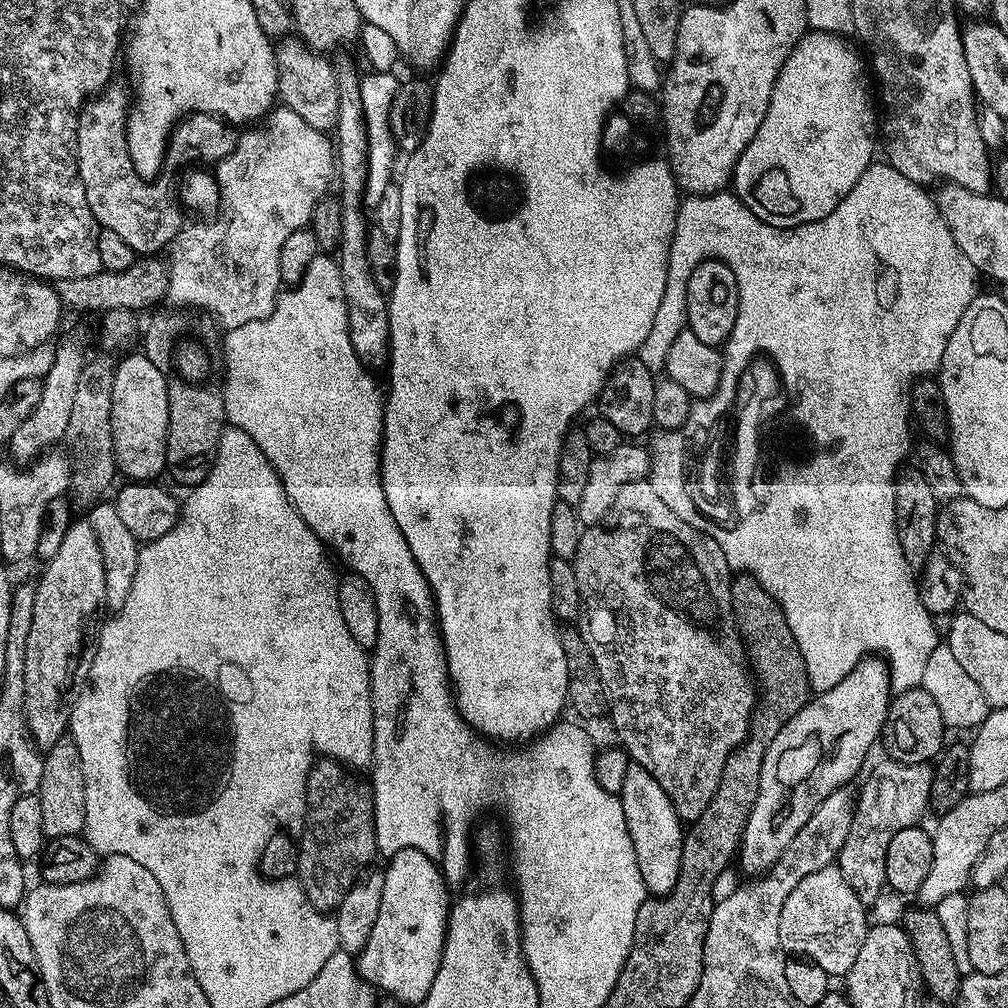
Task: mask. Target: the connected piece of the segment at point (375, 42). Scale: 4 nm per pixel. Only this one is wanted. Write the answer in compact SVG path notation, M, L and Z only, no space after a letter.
M365 23L361 27L360 46L363 46L365 54L371 66L382 72L372 72L369 76L361 75L361 100L362 100L362 114L365 120L365 136L374 138L378 147L370 154L368 159L368 173L366 174L366 182L364 183L363 201L369 204L368 208L375 210L380 200L382 199L382 192L388 183L393 179L392 176L392 159L398 153L398 145L392 139L392 132L389 130L388 119L390 118L390 110L392 103L396 97L396 90L398 87L398 80L395 80L390 73L384 72L390 69L396 56L399 57L399 49L396 48L396 43L389 36L387 32L381 27L374 26L370 23Z

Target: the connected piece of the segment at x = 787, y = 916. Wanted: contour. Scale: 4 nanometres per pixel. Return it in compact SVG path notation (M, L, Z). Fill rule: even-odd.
M835 863L828 864L822 870L814 870L814 874L806 874L806 878L802 878L802 882L790 890L790 898L786 898L782 906L782 918L778 918L780 944L785 953L822 966L829 977L847 977L864 941L866 912L864 914L863 911L865 909L860 899L846 882L839 867Z

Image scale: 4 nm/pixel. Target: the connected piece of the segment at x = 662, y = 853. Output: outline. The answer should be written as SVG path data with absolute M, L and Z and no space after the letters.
M629 763L618 795L622 802L622 814L626 814L626 830L630 830L630 842L634 842L634 858L638 858L638 870L642 870L645 889L652 894L668 892L676 884L684 849L685 829L680 817L673 810L662 786L658 786L656 779L640 764Z

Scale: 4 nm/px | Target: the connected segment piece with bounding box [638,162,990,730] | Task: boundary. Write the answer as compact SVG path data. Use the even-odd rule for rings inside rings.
M873 162L860 175L856 185L845 194L842 202L838 202L836 209L826 214L826 218L809 224L795 224L792 228L780 228L776 224L759 220L728 190L696 194L685 199L681 203L680 213L676 215L676 229L666 270L666 290L662 290L662 302L658 306L658 314L654 314L654 326L646 336L646 342L642 342L638 358L653 374L663 369L664 355L668 353L668 347L671 346L672 337L678 328L676 315L681 315L682 312L682 290L687 288L690 274L703 260L717 258L736 269L740 305L736 326L726 342L738 344L738 363L746 370L746 374L738 382L736 392L738 418L736 422L732 422L732 426L726 426L726 420L716 424L714 414L708 416L708 420L704 418L702 422L698 422L691 412L683 427L670 431L670 464L666 468L670 472L666 476L650 476L652 487L656 489L658 498L669 501L673 509L700 510L700 525L697 529L714 538L718 546L722 546L722 554L726 554L729 569L738 570L736 568L742 567L740 569L755 577L760 585L775 597L787 616L788 625L796 639L796 649L806 662L808 678L817 693L838 686L838 682L842 682L859 667L867 657L864 656L867 652L885 652L889 665L897 664L898 667L905 668L916 679L913 681L919 682L938 702L944 723L949 729L972 730L988 716L988 699L982 694L982 686L978 686L978 682L974 682L974 678L970 678L970 674L962 670L958 658L954 658L946 642L940 642L936 648L937 621L932 613L926 610L923 595L918 589L917 577L906 562L906 554L902 554L902 542L898 542L896 529L896 481L901 471L900 463L912 448L912 432L914 433L912 387L917 380L931 377L940 371L942 354L946 354L948 333L954 330L957 321L955 315L948 316L948 283L951 282L952 275L960 272L960 280L964 284L974 283L977 276L966 254L958 246L952 229L940 215L937 201L933 197L931 200L924 190L891 164ZM708 508L768 508L768 512L756 512L753 516L747 516L744 512L710 512Z

